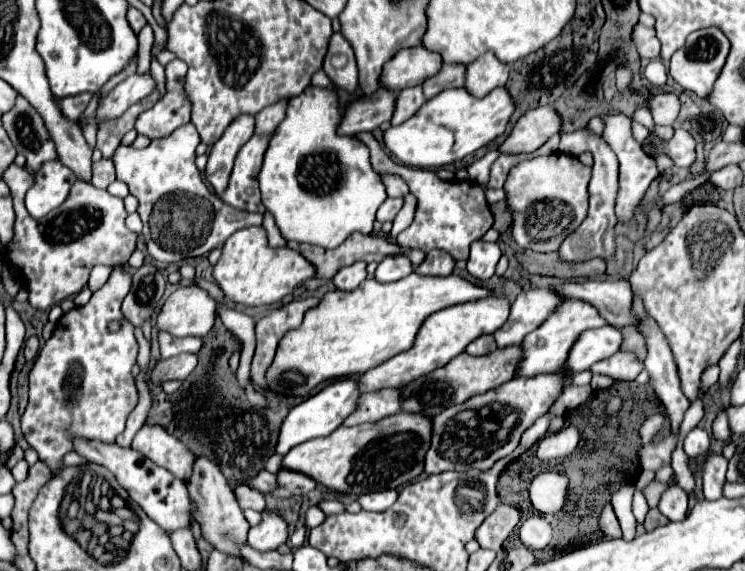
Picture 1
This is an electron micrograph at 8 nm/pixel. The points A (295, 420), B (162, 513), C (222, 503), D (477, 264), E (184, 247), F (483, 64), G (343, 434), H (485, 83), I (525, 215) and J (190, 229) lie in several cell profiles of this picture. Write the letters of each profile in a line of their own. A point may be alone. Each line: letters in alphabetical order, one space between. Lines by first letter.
A
B
C
D
E J
F H
G
I

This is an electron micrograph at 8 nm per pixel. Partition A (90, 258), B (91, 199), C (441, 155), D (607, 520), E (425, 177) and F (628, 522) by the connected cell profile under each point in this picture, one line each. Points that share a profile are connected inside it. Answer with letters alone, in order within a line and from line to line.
A B
C
D
E
F

